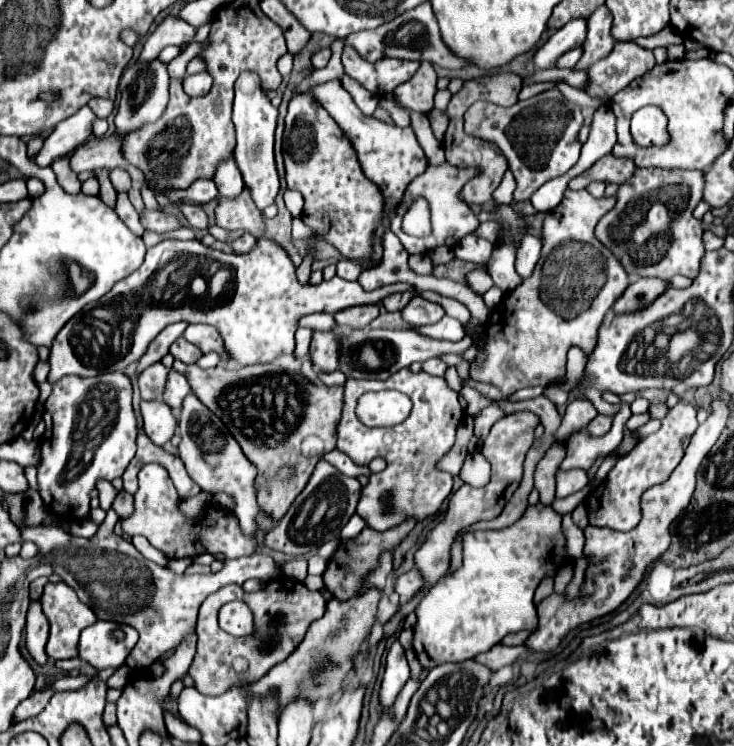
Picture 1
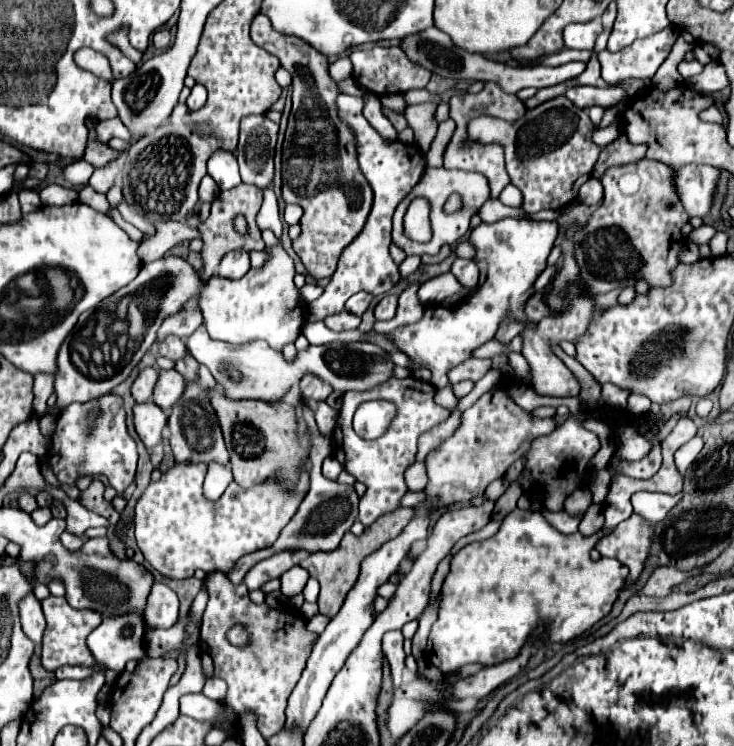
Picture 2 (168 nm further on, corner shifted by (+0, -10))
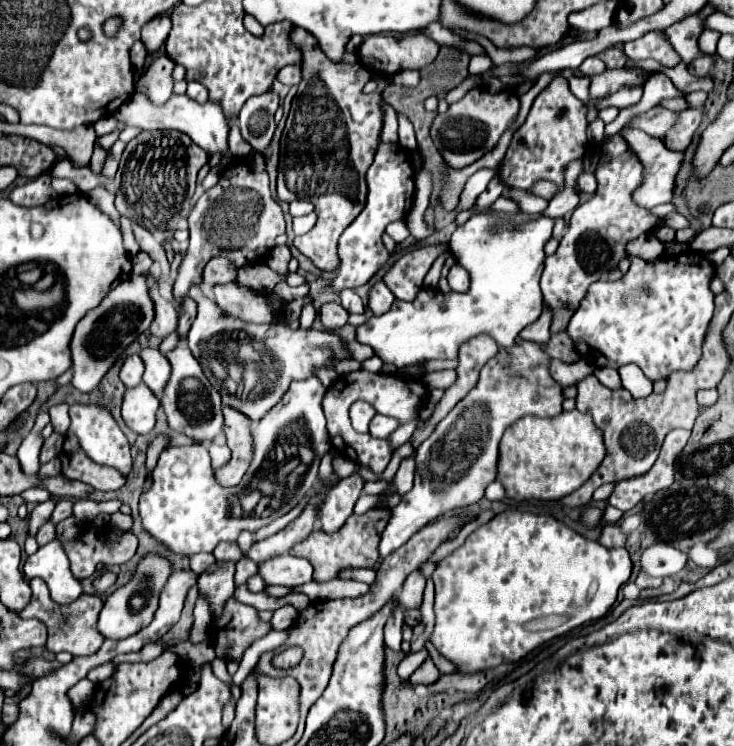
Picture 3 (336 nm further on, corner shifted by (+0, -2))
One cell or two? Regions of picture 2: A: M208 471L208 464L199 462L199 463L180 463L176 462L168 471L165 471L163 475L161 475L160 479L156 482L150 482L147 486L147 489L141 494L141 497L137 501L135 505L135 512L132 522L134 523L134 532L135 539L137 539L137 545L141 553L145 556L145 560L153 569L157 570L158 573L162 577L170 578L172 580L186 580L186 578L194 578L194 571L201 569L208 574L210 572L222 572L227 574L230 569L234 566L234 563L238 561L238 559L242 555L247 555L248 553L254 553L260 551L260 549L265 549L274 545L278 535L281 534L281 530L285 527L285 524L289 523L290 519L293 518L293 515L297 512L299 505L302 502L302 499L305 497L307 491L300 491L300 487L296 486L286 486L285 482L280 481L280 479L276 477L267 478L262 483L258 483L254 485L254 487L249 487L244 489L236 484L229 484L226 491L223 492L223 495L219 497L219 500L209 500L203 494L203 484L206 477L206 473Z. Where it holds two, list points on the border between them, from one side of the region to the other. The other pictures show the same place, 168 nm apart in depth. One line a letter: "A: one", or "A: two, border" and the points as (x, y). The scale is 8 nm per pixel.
A: one

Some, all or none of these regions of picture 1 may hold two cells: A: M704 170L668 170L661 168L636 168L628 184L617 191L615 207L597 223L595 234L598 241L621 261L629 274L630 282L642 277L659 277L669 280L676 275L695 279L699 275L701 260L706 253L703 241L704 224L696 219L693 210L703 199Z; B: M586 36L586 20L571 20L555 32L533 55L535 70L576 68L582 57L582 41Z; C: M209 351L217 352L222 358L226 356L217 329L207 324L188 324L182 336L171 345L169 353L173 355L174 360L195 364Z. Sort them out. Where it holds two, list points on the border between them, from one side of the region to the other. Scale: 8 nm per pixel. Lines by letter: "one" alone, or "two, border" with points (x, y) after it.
A: one
B: two, border (580, 47), (576, 46), (567, 50), (556, 61), (556, 67)
C: two, border (181, 336), (191, 342), (203, 354)

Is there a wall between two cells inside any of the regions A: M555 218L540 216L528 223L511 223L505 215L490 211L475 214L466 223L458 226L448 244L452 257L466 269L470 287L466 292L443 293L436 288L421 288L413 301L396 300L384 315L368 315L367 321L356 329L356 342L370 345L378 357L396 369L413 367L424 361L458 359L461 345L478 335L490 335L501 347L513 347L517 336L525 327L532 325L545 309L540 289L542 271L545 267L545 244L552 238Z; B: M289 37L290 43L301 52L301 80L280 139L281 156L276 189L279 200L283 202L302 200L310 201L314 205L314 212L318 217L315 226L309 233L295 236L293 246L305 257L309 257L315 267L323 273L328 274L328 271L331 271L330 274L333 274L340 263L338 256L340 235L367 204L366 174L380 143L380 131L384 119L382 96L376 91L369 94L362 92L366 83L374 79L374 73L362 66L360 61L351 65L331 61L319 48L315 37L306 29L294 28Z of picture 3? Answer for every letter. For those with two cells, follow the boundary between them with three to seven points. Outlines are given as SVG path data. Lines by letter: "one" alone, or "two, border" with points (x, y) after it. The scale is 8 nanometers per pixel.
A: one
B: one

